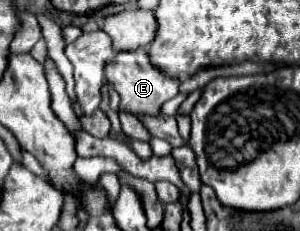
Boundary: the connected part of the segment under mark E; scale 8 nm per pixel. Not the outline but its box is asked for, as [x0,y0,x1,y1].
[105,47,179,113]

